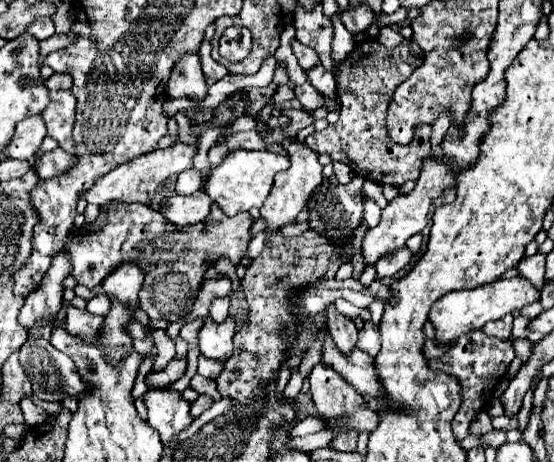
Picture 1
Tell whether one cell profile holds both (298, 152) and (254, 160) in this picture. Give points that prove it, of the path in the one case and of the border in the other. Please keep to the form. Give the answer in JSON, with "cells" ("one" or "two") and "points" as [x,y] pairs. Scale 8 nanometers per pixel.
{"cells":"two","points":[[260,208],[263,207],[265,199],[267,199],[273,188],[275,175],[289,168],[290,163],[287,157]]}

